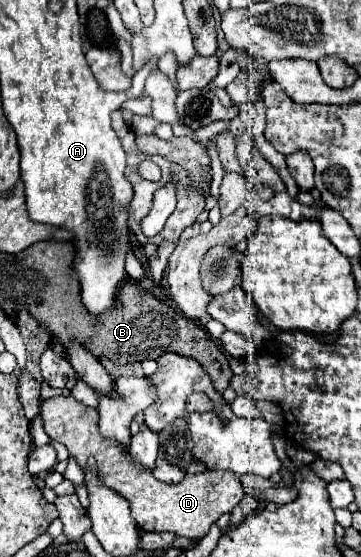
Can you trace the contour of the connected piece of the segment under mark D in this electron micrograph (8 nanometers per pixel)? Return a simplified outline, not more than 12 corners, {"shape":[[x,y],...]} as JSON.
{"shape":[[43,401],[47,435],[131,503],[143,531],[203,539],[245,495],[231,471],[157,481],[99,433],[97,409]]}

